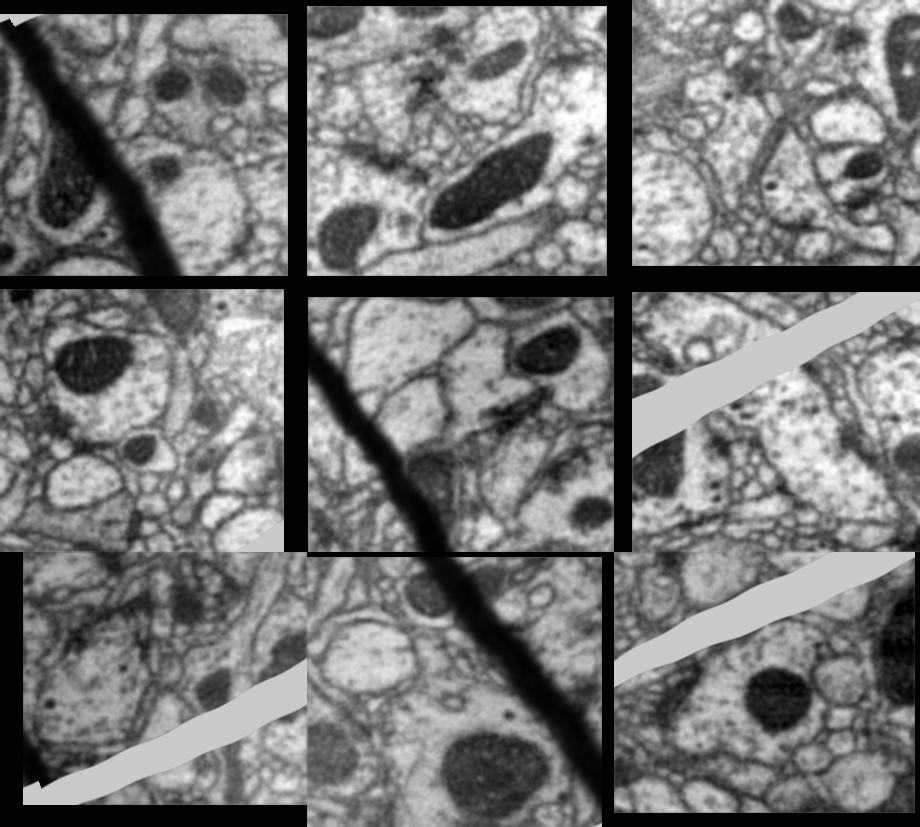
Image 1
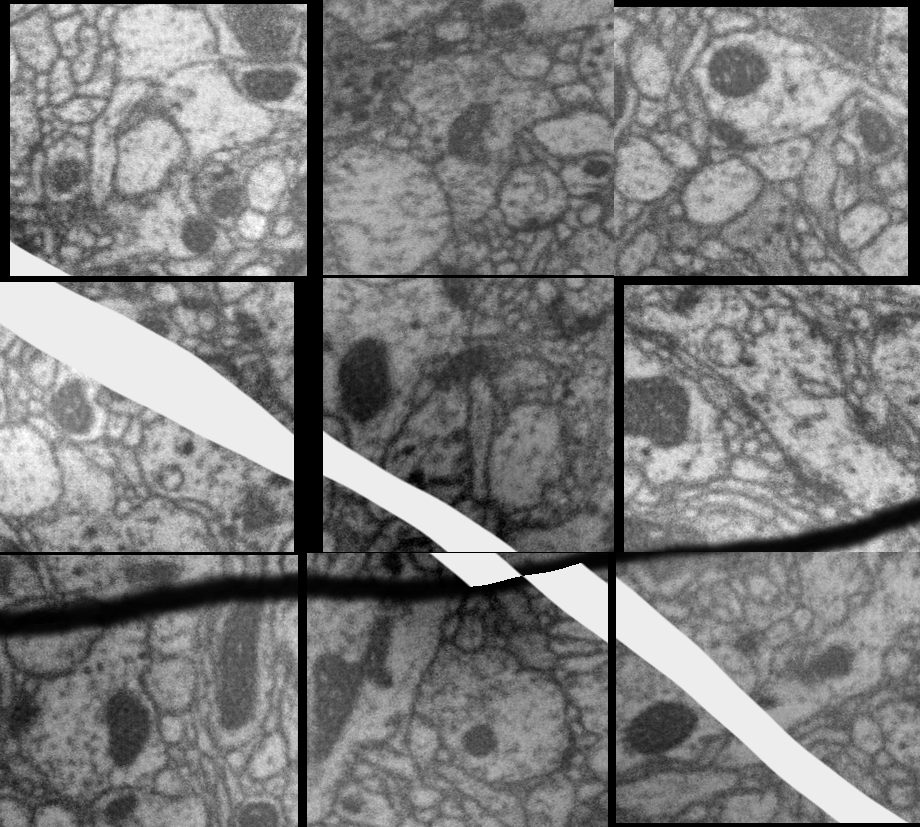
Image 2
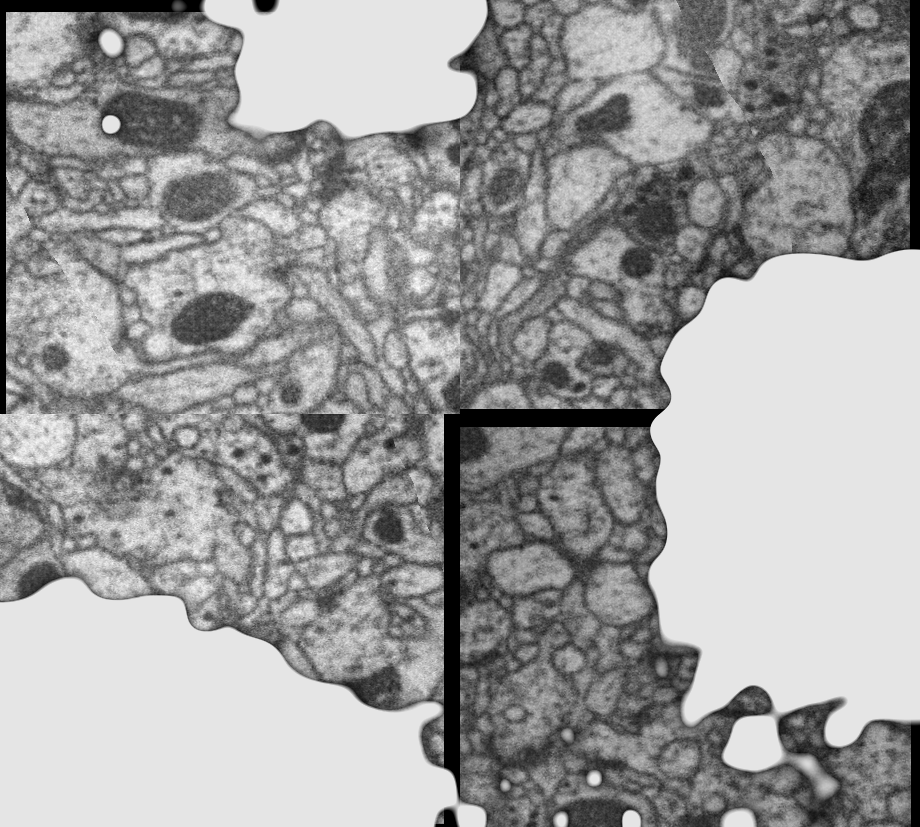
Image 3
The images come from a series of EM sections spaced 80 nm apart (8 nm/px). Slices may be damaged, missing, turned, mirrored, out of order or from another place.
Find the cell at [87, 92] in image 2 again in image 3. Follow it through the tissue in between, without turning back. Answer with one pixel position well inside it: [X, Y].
[555, 80]

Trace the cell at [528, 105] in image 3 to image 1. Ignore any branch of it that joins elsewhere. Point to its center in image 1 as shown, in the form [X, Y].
[396, 336]

